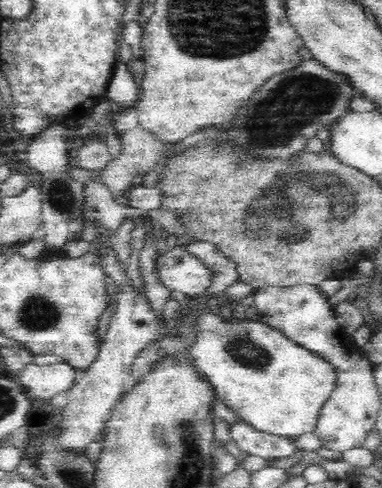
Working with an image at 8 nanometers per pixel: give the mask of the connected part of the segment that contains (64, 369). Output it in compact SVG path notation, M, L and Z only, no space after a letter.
M28 363L19 376L19 384L25 386L27 395L49 401L56 394L68 391L80 370L63 363Z

